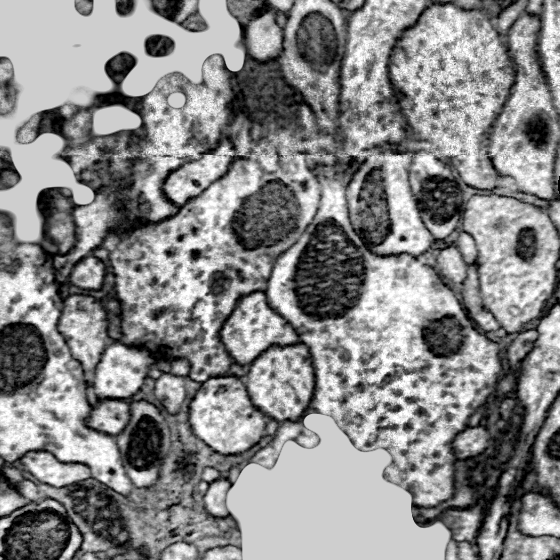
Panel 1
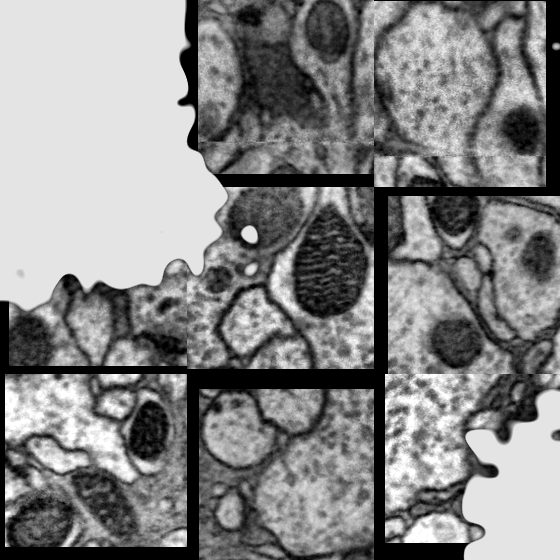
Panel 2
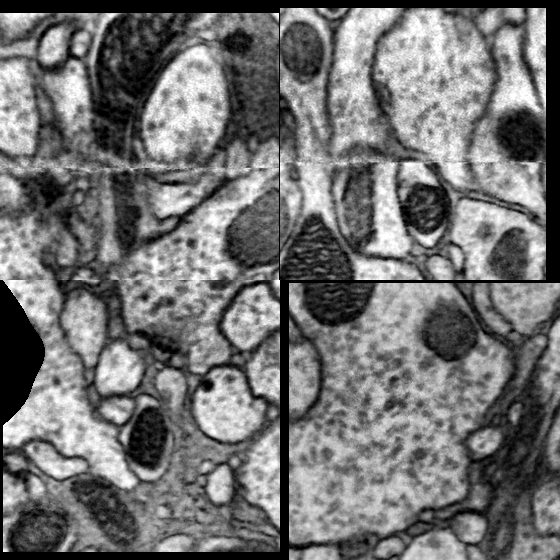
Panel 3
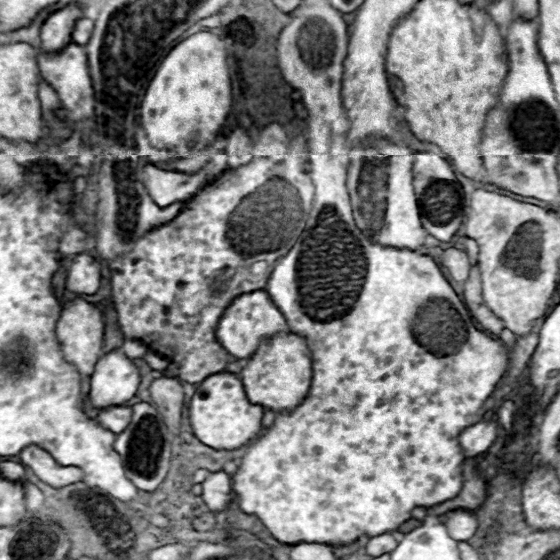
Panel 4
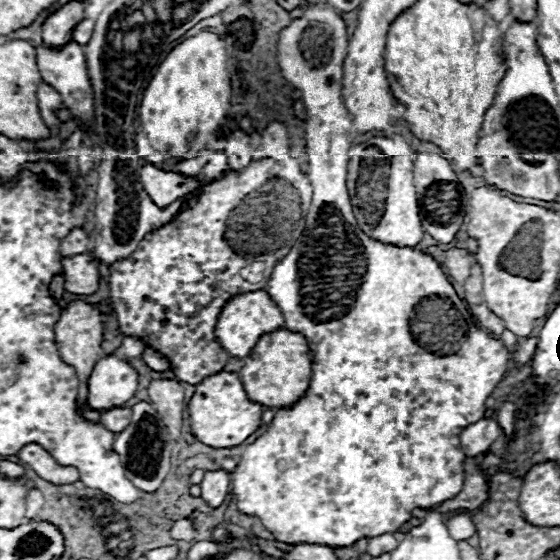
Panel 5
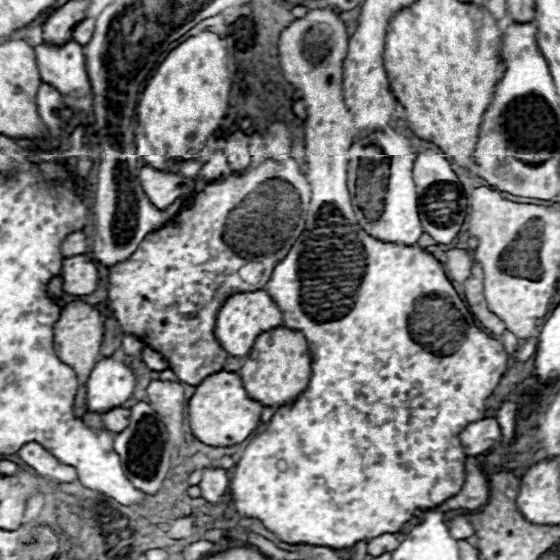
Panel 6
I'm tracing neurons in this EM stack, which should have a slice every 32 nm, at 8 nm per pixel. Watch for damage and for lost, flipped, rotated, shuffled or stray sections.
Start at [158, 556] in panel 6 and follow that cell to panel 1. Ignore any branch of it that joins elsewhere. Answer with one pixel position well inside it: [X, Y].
[182, 555]

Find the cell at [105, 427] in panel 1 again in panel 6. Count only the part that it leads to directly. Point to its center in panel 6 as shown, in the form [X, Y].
[117, 421]

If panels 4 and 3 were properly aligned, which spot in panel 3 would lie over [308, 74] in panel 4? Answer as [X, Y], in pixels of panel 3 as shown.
[294, 81]

